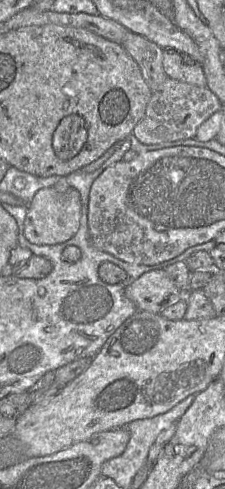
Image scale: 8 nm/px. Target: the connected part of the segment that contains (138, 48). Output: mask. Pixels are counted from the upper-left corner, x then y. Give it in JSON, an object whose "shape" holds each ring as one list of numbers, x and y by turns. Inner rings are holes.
{"shape":[[131,31,126,34,122,46,138,64,151,91,156,91,168,78,163,68,163,49]]}

